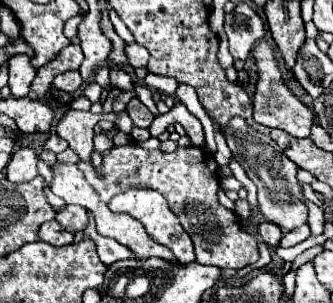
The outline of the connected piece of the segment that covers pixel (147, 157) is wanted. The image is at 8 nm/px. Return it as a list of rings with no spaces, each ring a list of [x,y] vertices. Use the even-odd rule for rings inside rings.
[[[130,142],[126,146],[114,146],[108,154],[104,154],[104,164],[102,164],[102,172],[96,172],[92,168],[92,164],[84,166],[84,176],[88,180],[88,184],[96,190],[96,194],[100,196],[102,202],[110,202],[112,196],[126,192],[130,188],[152,188],[158,190],[160,194],[164,194],[164,198],[168,200],[172,212],[180,218],[180,224],[184,226],[184,230],[190,234],[194,248],[196,248],[196,262],[200,264],[208,264],[208,266],[218,266],[218,268],[234,268],[240,270],[244,266],[250,266],[258,260],[258,244],[256,238],[248,232],[244,232],[240,218],[235,212],[224,208],[218,202],[218,188],[220,188],[220,174],[218,174],[218,164],[214,160],[214,156],[202,148],[178,148],[172,154],[164,154],[162,150],[146,150],[142,146],[138,146],[136,142]]]

